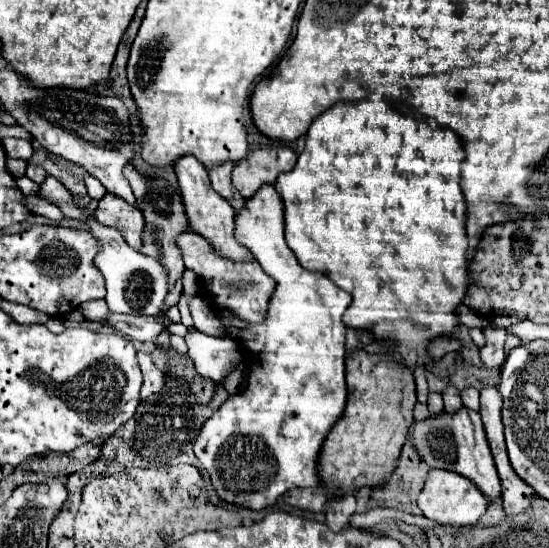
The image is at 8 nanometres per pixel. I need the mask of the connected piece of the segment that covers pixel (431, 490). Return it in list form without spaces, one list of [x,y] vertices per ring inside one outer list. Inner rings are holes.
[[[443,469],[429,471],[429,479],[425,481],[425,487],[419,495],[417,505],[427,519],[445,523],[445,525],[473,525],[487,511],[487,499],[473,487],[473,483],[469,483],[465,477],[457,473],[443,471]]]

